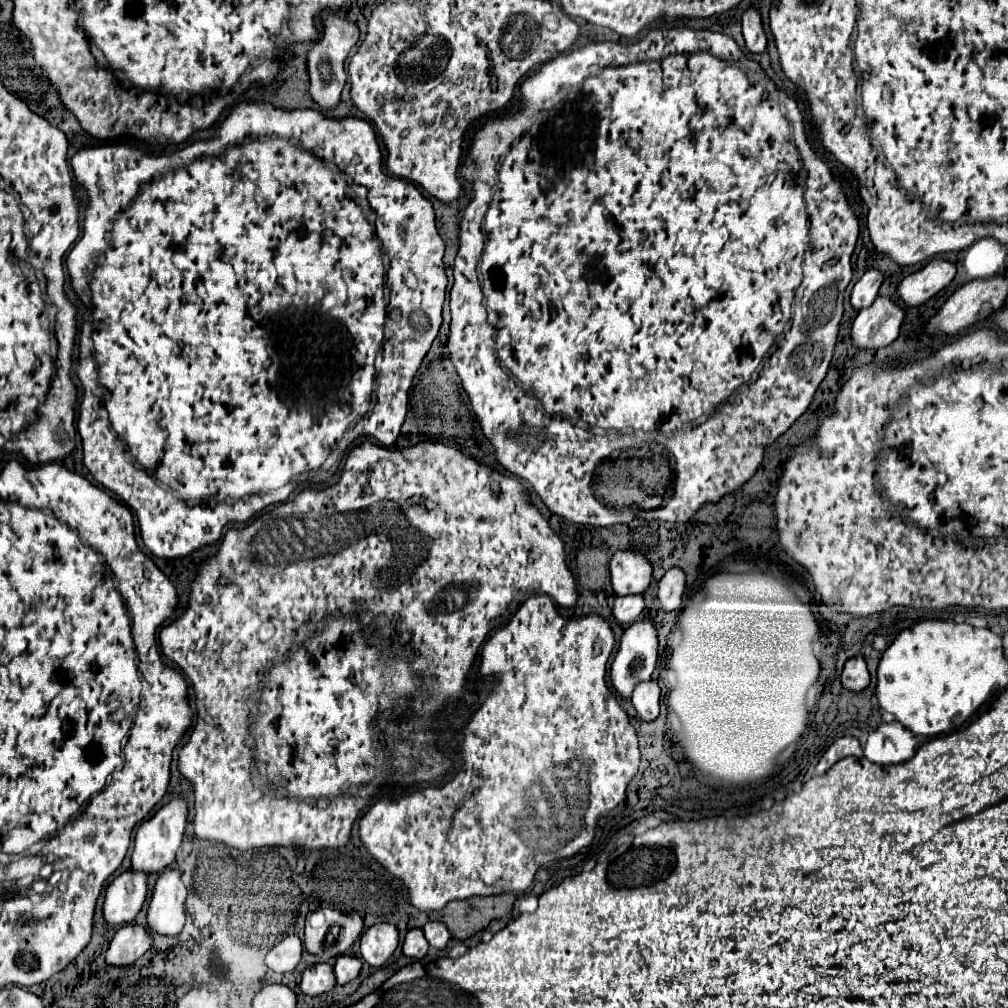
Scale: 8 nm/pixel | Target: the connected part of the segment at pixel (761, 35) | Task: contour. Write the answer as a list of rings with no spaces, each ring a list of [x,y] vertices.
[[[747,9],[743,13],[743,37],[751,53],[763,53],[767,47],[767,37],[761,25],[761,15],[757,9]]]

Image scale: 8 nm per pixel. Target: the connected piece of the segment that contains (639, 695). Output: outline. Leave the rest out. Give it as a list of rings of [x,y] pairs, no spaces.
[[[655,681],[639,683],[635,687],[631,703],[643,721],[655,721],[659,717],[659,697],[661,697],[661,689]]]

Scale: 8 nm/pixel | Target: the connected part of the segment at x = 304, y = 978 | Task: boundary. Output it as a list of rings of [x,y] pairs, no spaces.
[[[315,963],[307,967],[301,975],[301,991],[311,997],[331,991],[333,985],[335,985],[335,975],[329,963]]]

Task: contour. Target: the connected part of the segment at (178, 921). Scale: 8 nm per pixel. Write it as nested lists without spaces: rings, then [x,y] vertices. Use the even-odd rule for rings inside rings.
[[[165,869],[153,889],[147,909],[147,927],[155,935],[175,937],[185,925],[185,897],[187,889],[181,883],[181,873]]]

